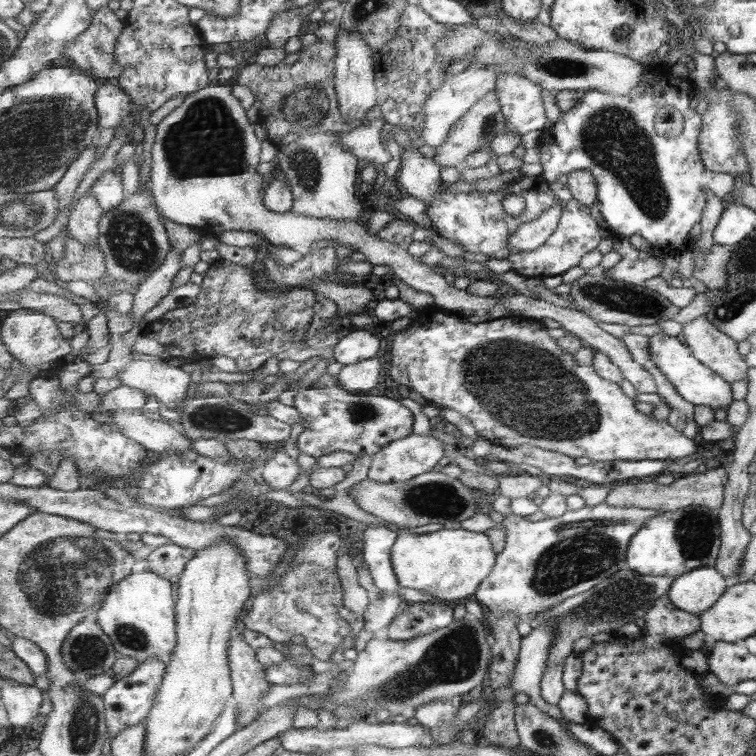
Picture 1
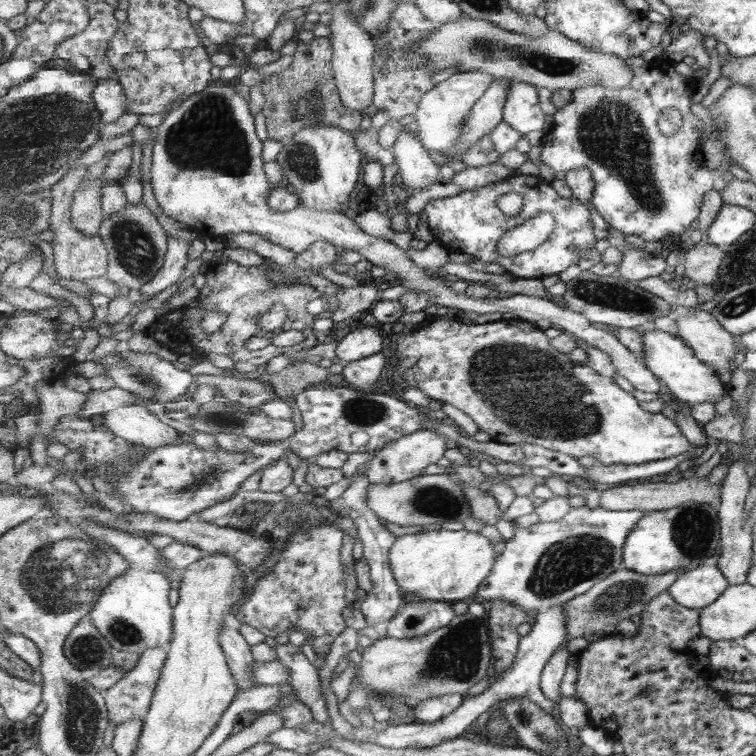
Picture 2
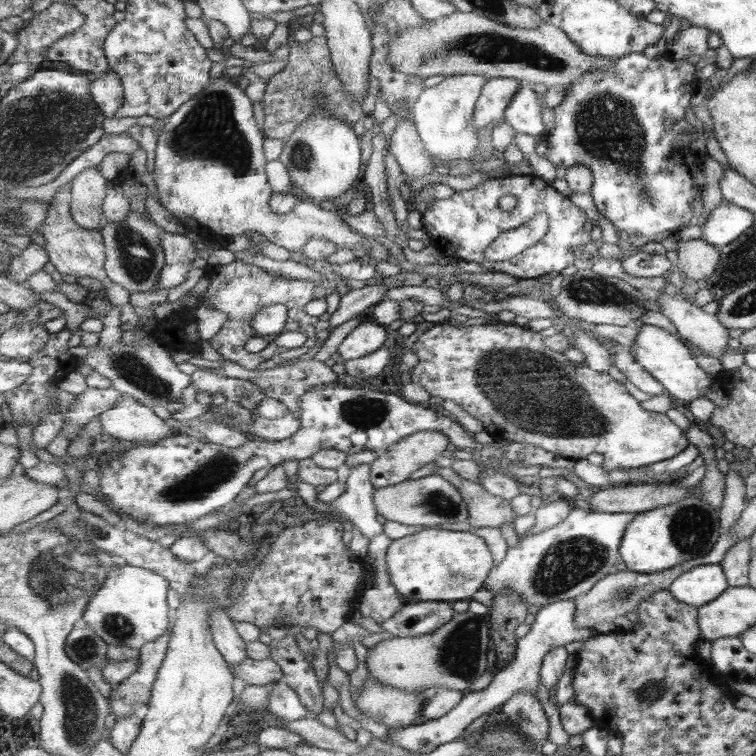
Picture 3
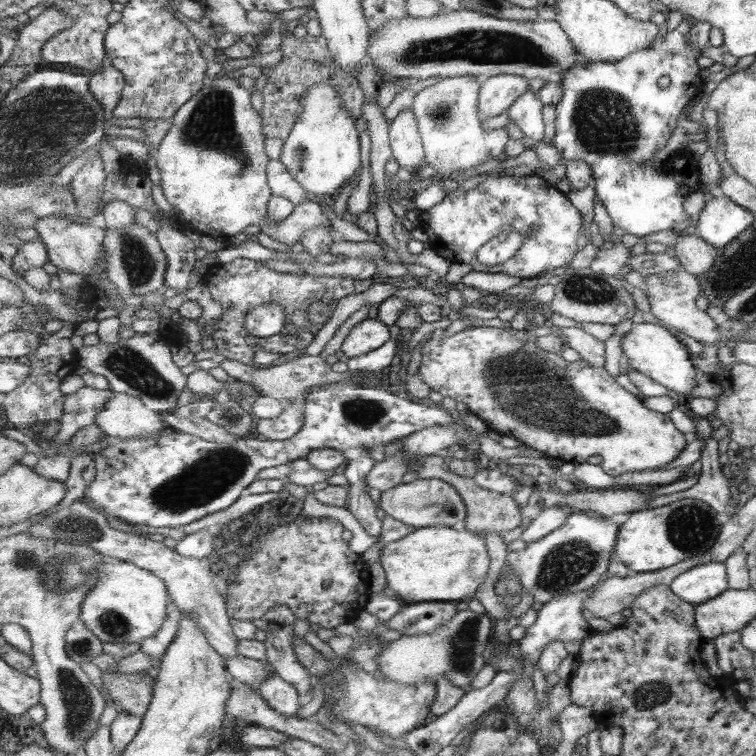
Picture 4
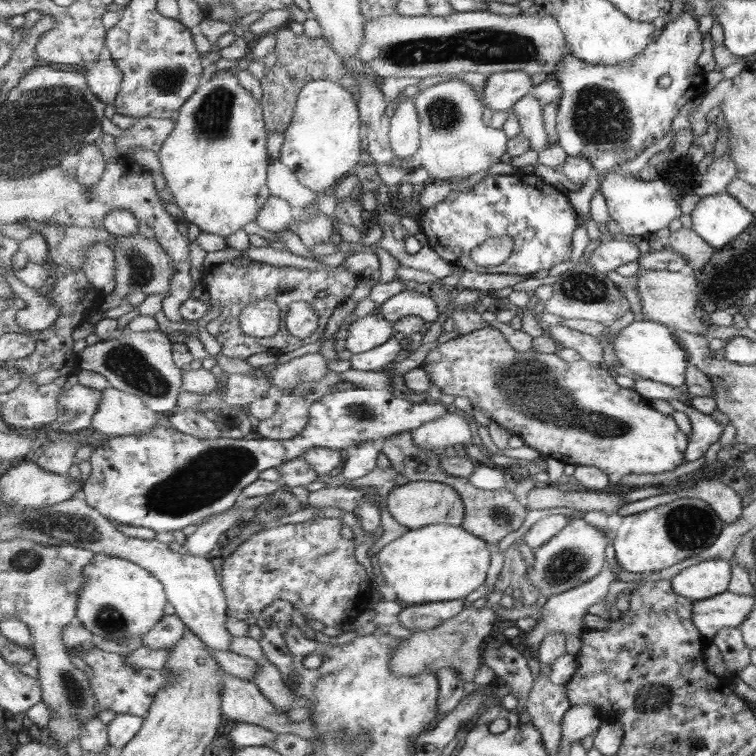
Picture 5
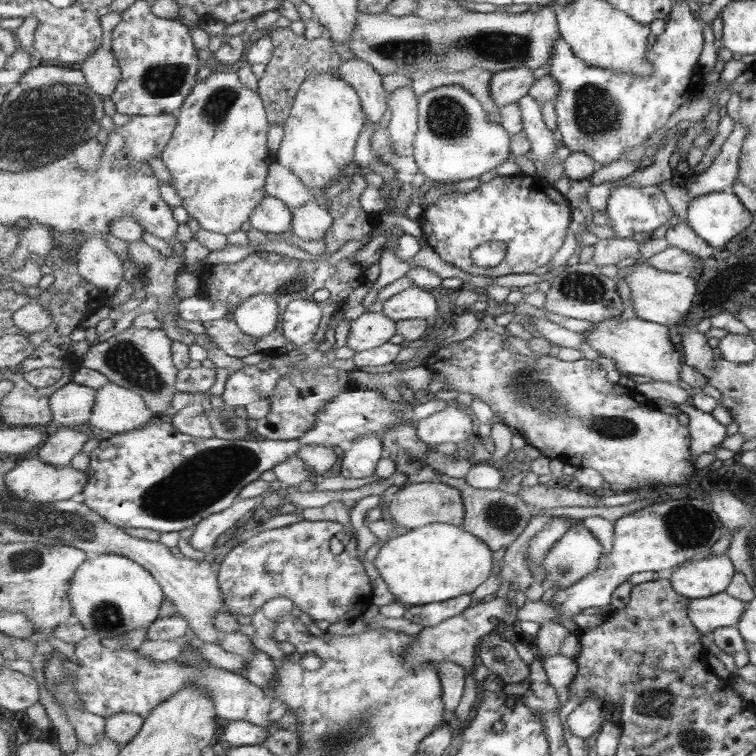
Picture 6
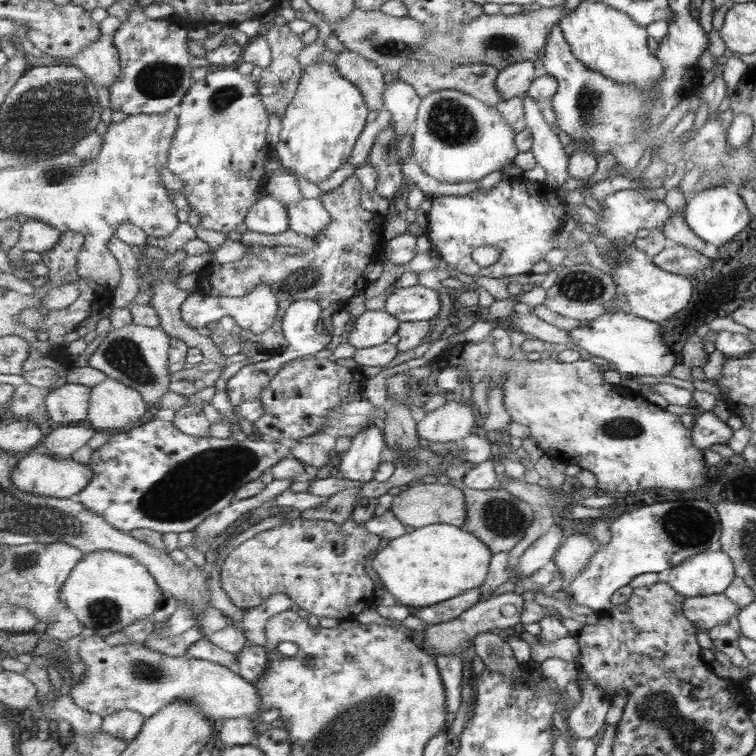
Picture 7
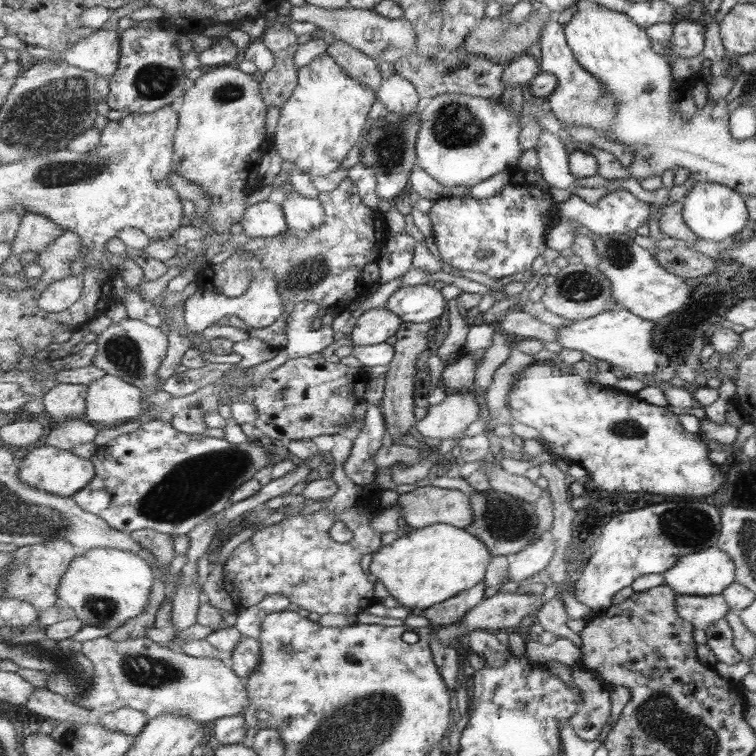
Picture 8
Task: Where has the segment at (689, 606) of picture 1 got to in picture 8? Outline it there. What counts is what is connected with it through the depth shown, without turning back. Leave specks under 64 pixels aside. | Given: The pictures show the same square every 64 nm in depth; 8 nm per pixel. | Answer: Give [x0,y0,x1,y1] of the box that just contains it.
[664,546,736,594]

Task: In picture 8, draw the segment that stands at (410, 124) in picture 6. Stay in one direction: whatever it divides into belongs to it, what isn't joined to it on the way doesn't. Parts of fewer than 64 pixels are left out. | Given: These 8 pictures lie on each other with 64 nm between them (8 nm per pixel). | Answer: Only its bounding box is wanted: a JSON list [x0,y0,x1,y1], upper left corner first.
[377,72,424,120]

